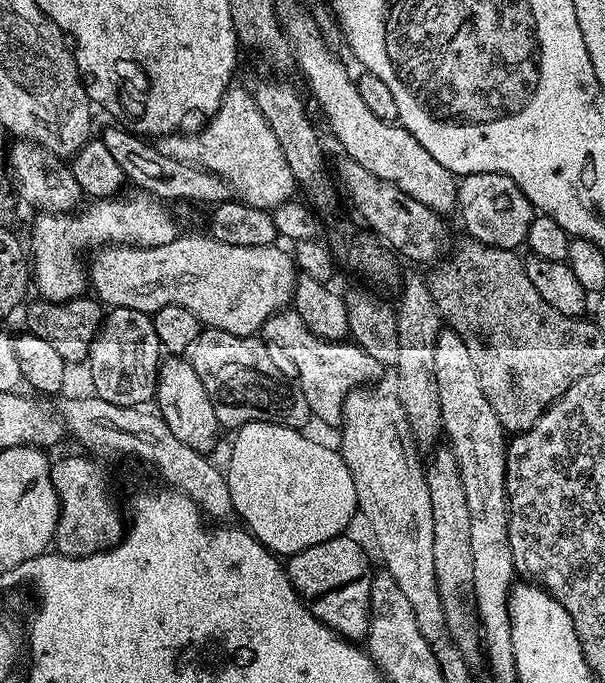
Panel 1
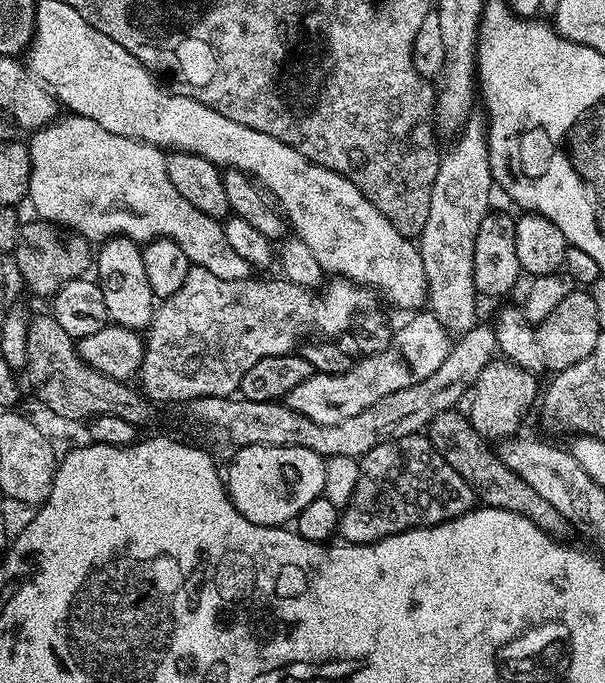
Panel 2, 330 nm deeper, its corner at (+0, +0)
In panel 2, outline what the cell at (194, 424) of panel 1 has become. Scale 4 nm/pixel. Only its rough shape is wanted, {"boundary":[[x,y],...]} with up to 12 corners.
{"boundary":[[103,241],[94,276],[109,321],[147,329],[158,301],[141,245]]}

